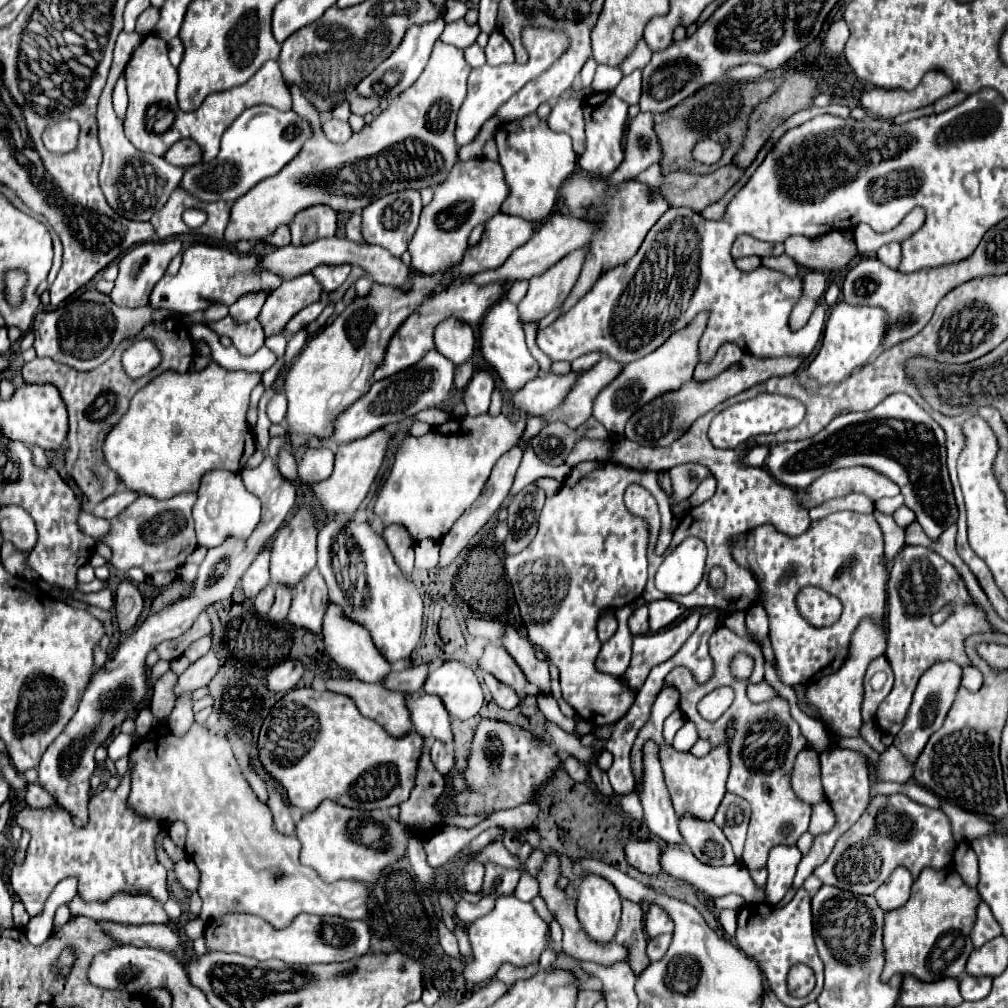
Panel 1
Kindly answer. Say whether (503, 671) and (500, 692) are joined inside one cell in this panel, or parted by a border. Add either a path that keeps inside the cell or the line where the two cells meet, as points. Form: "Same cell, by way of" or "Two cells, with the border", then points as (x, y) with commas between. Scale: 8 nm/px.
Two cells, with the border (483, 673), (492, 674), (499, 682), (506, 684), (511, 690), (514, 690), (521, 702)

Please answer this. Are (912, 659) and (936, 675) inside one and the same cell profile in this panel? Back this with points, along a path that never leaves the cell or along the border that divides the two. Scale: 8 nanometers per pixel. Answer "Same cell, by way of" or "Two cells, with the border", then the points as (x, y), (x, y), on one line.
Two cells, with the border (894, 737), (902, 728), (903, 720), (909, 711), (909, 706), (912, 704), (913, 694), (921, 676), (931, 666), (945, 660), (954, 660), (962, 667)

